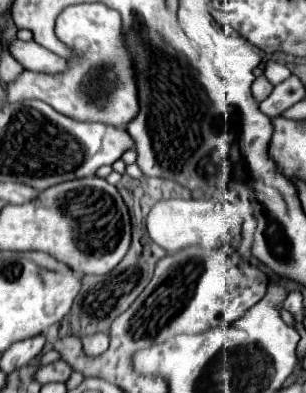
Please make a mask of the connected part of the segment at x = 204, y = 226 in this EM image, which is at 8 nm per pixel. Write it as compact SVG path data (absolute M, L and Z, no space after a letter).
M225 193L221 205L217 205L219 209L211 209L211 205L207 205L205 201L195 201L195 199L167 199L167 201L159 201L149 217L147 217L147 231L149 237L161 245L163 249L167 249L169 253L173 251L181 251L185 247L193 247L193 245L219 245L221 237L229 231L229 229L237 229L245 223L247 217L253 217L253 205L249 201L243 201L239 195L235 193Z

